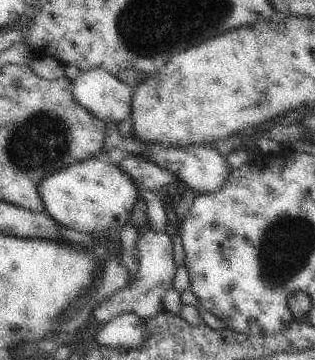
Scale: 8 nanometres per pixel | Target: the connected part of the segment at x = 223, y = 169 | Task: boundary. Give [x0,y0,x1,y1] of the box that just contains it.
[117,125,233,193]

